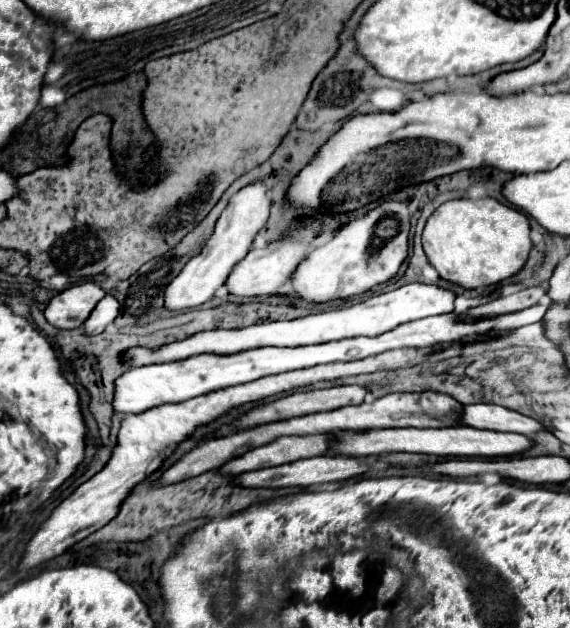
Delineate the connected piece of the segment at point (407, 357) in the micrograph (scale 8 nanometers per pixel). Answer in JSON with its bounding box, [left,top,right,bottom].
[16,345,450,571]

